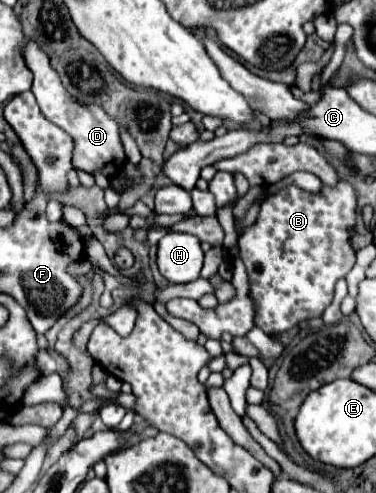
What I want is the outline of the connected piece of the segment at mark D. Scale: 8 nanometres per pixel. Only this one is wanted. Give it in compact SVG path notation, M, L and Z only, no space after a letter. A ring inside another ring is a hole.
M25 40L21 52L23 52L23 60L25 60L27 68L33 72L31 92L35 94L41 112L45 114L47 120L57 124L61 130L65 130L73 138L73 144L75 144L75 148L73 148L73 166L77 170L97 174L101 166L115 160L117 168L121 168L123 162L125 162L125 152L123 152L123 144L121 144L121 138L119 138L117 122L113 122L113 118L109 118L105 114L105 110L101 110L101 108L97 108L93 104L79 104L65 90L65 86L61 84L59 74L51 68L49 56L35 42Z

